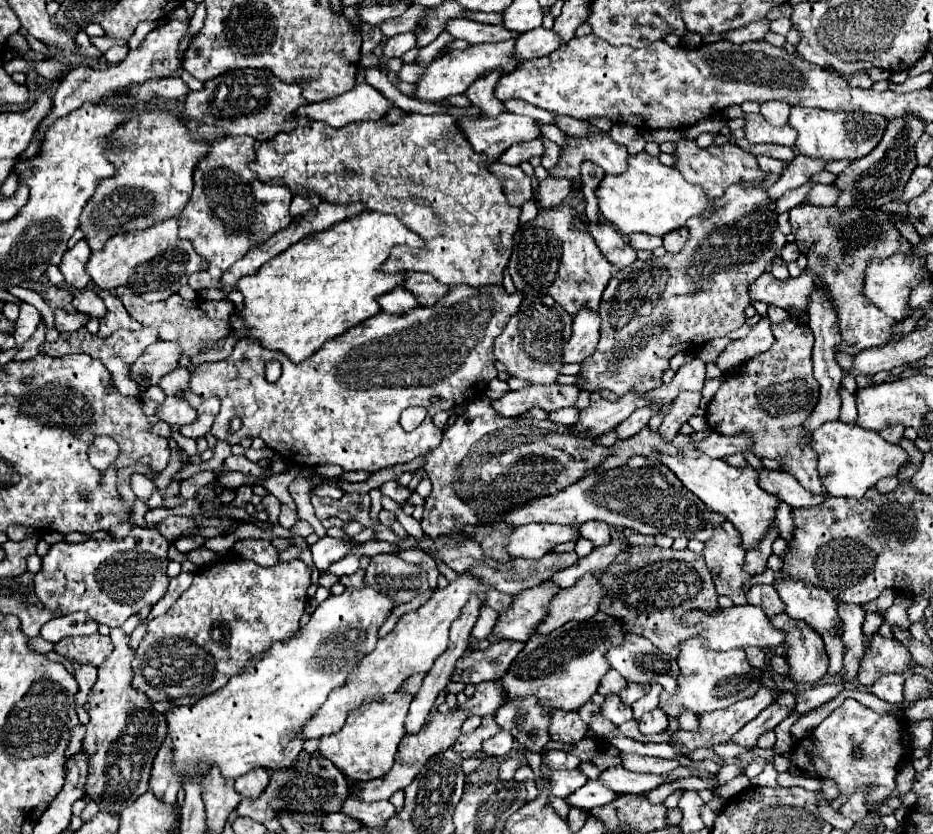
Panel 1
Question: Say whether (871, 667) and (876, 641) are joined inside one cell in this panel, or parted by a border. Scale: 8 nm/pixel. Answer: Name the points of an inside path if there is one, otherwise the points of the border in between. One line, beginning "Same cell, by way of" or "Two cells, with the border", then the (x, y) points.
Same cell, by way of (870, 666)

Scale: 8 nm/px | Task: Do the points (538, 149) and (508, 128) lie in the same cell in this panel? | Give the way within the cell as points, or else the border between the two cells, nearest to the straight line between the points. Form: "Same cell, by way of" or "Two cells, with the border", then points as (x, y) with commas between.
Two cells, with the border (498, 161), (498, 158), (510, 146), (539, 138)

